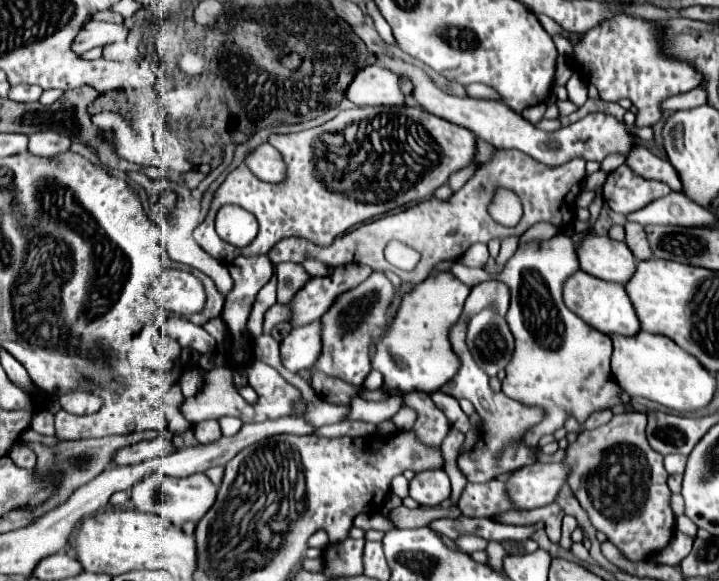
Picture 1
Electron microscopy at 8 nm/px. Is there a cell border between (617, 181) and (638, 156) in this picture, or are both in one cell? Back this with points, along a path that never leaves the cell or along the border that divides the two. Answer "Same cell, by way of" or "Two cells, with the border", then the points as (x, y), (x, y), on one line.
Two cells, with the border (625, 164), (635, 173), (641, 175), (641, 177), (662, 181), (669, 185), (672, 190)

